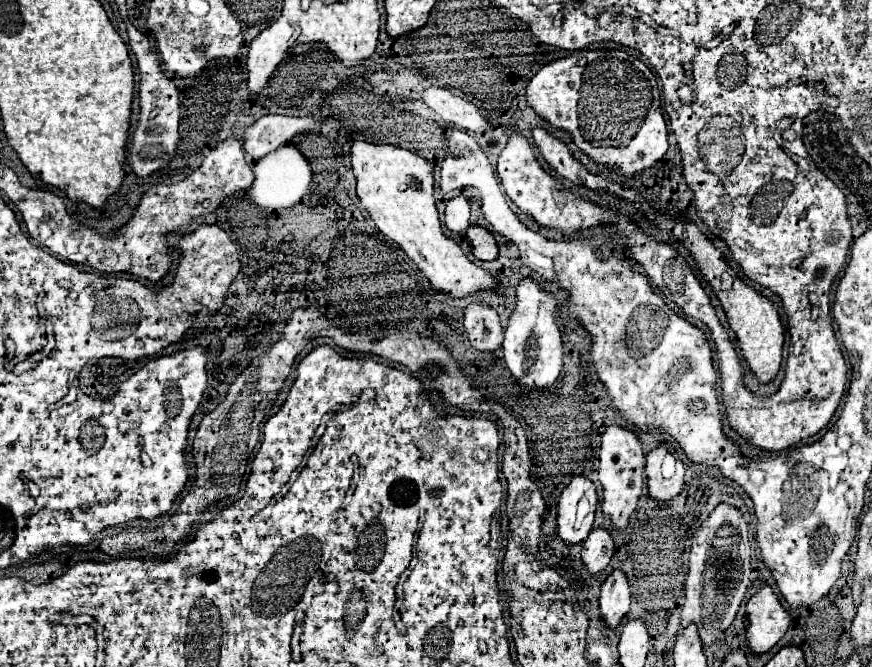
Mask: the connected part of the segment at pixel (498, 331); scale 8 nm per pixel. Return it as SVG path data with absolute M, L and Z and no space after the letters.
M472 302L464 310L464 328L476 350L492 352L502 346L502 326L498 312L482 302Z

